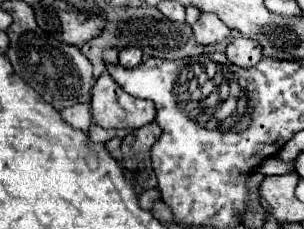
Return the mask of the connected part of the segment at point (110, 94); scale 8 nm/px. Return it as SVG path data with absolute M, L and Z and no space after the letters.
M104 71L92 87L92 117L94 123L104 129L130 127L138 129L156 117L152 101L136 99L128 95L108 71Z

